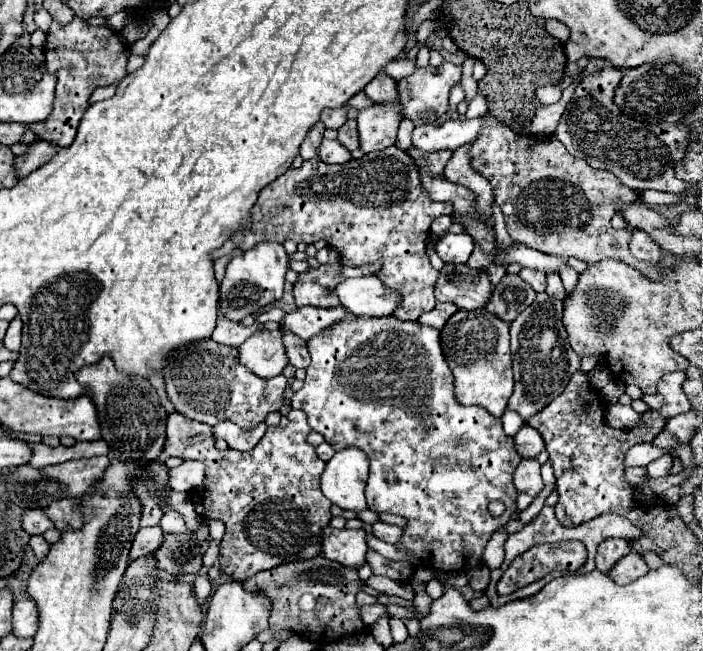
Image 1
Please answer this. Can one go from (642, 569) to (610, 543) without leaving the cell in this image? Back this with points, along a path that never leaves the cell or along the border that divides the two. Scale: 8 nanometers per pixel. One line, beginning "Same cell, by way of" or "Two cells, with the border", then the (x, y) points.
Two cells, with the border (608, 574), (613, 569), (613, 566), (623, 556), (630, 554), (630, 552)

